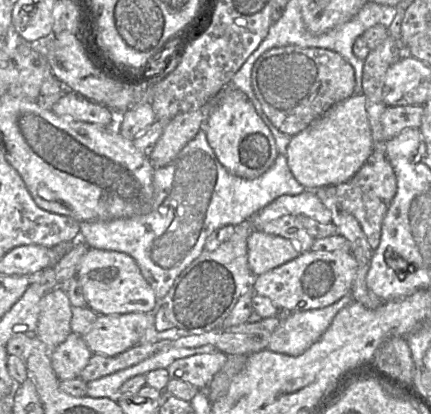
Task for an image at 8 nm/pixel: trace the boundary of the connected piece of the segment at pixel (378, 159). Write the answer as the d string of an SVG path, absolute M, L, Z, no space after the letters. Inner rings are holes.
M373 150L361 168L346 182L335 185L335 195L341 205L359 222L367 241L374 251L381 236L383 218L396 194L397 181L394 169L386 155Z

